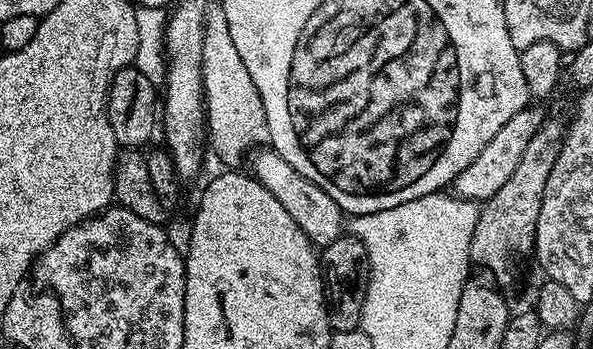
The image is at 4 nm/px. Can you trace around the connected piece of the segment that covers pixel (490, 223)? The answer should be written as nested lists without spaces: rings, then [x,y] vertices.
[[[549,117],[534,132],[534,140],[526,144],[526,152],[510,175],[510,180],[494,192],[487,202],[480,206],[478,224],[474,224],[474,236],[470,240],[468,257],[473,267],[487,272],[496,279],[497,286],[507,288],[516,282],[516,266],[512,261],[519,254],[533,253],[536,244],[536,225],[538,212],[542,208],[542,192],[550,171],[554,168],[554,160],[558,160],[560,143],[564,141],[565,123]]]

